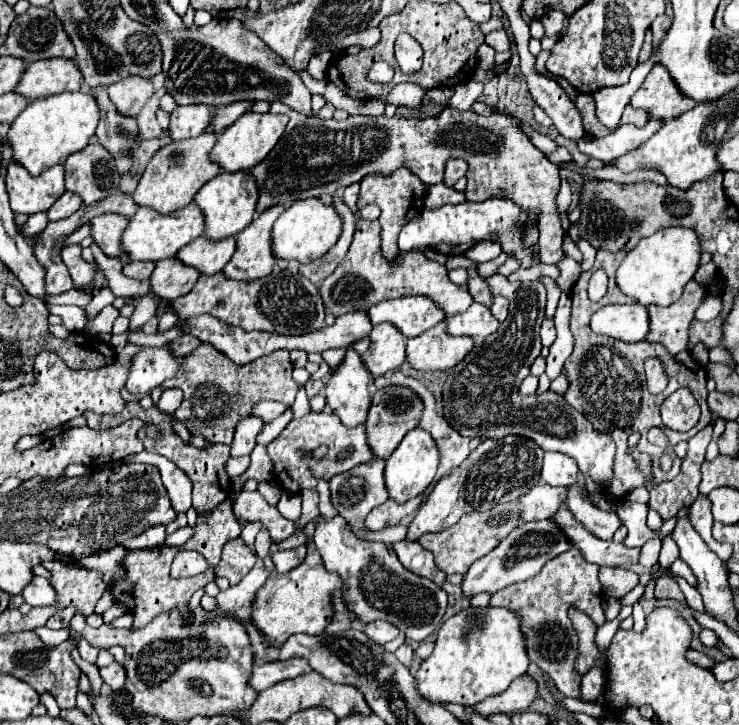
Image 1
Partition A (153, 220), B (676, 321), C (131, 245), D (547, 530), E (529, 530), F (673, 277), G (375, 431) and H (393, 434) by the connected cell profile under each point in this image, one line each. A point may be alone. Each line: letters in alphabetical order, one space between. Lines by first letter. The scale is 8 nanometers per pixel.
A C
B
D E
F
G H

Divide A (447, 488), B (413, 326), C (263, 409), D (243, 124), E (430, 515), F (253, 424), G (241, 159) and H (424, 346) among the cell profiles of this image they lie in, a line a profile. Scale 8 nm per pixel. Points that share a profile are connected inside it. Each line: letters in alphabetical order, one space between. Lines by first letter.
A E
B
C
D G
F
H

